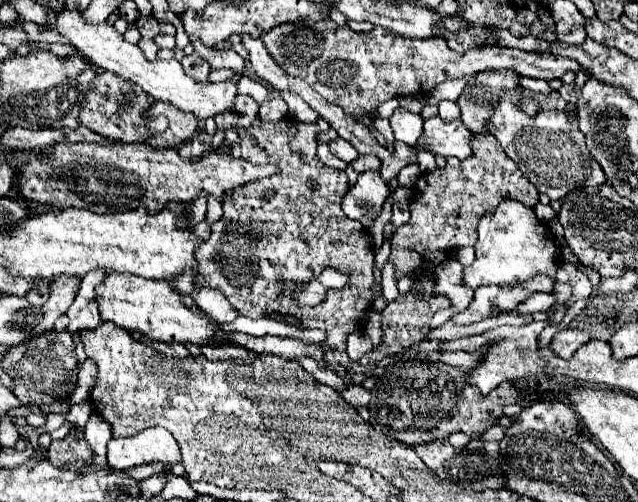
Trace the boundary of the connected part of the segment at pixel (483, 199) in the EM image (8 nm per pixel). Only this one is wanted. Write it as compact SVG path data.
M478 135L470 159L450 159L446 167L422 173L412 189L416 189L416 195L410 203L410 221L398 227L392 237L390 259L394 263L396 281L406 275L430 275L454 247L474 245L478 221L498 207L502 195L510 195L512 199L526 203L526 207L538 203L538 191L534 191L534 185L492 135Z

